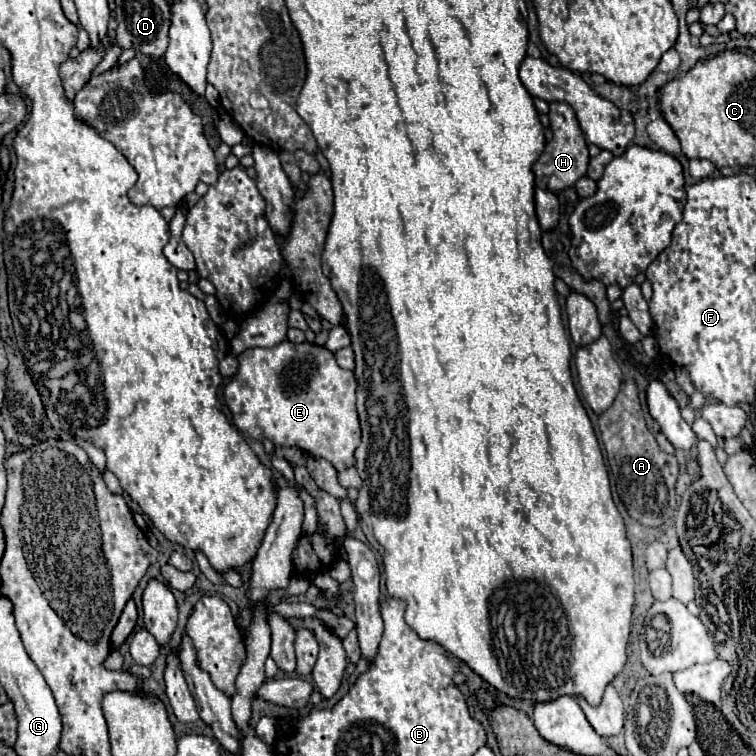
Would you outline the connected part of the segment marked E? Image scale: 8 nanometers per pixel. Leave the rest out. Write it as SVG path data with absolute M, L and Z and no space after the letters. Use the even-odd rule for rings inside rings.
M284 340L274 348L244 350L238 356L238 372L224 386L224 400L236 428L254 440L296 446L326 458L338 472L356 464L354 452L362 436L356 412L356 378L352 370L340 368L334 354L322 346Z

